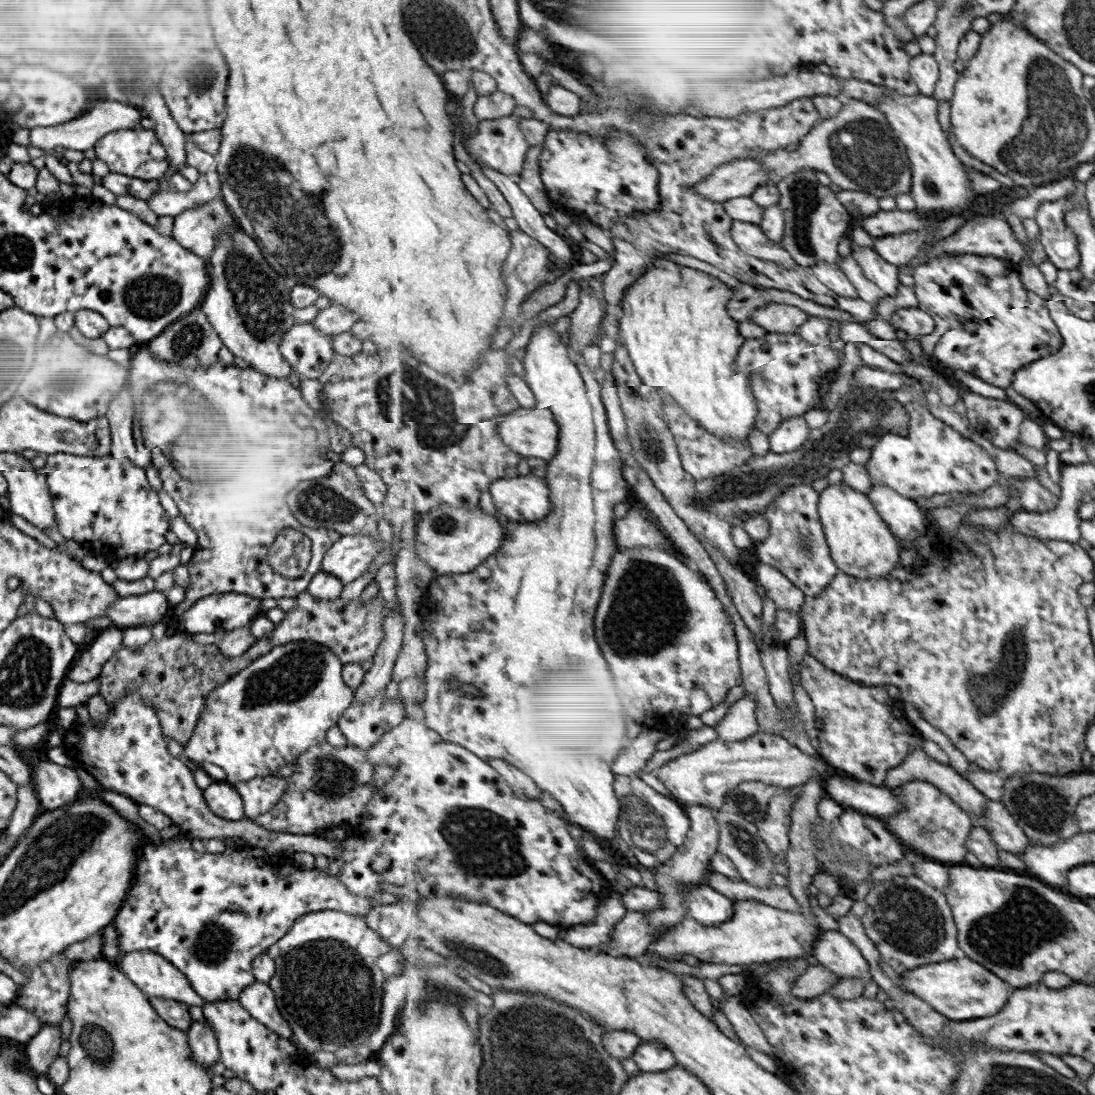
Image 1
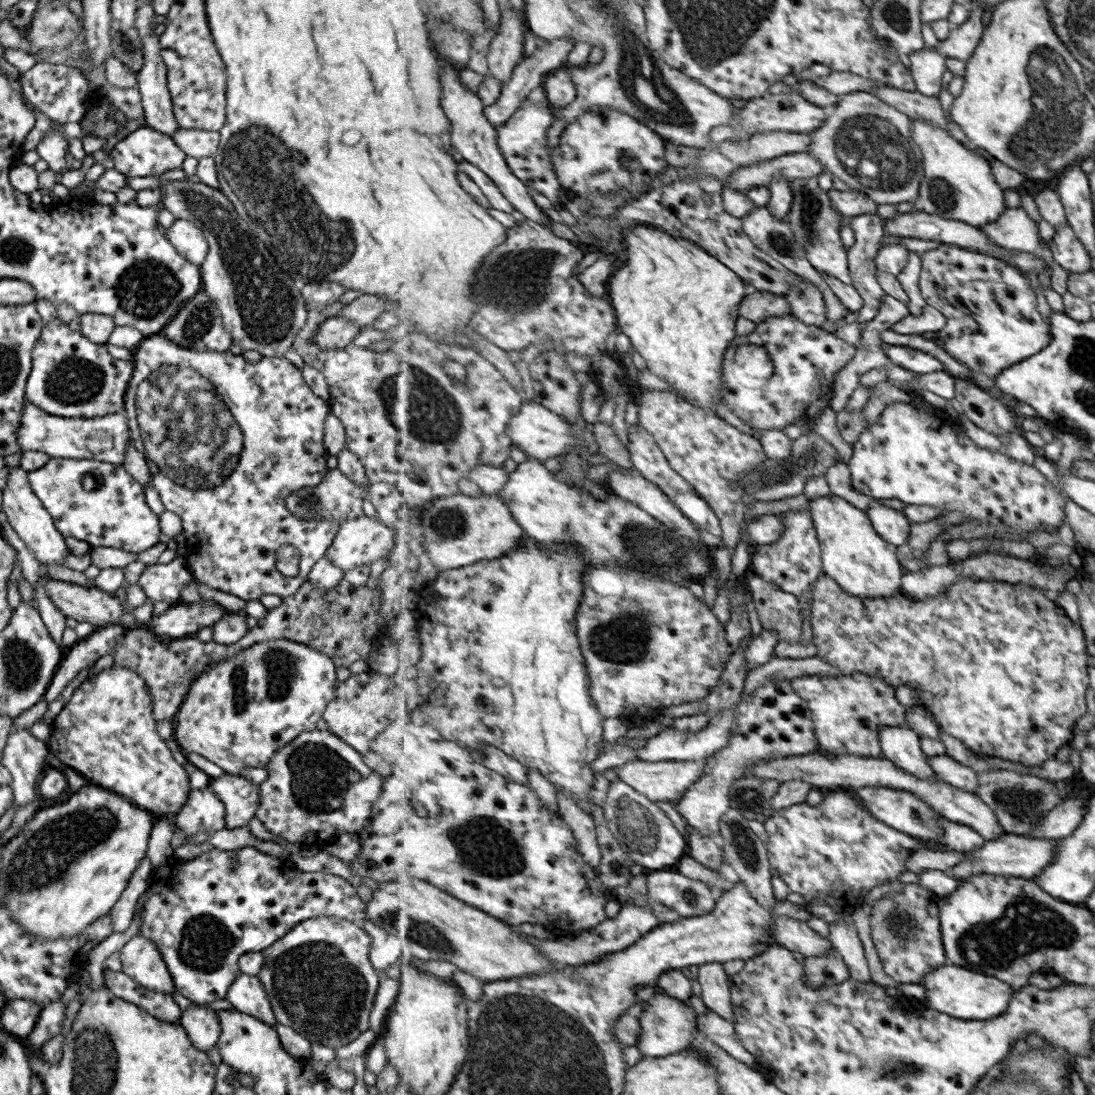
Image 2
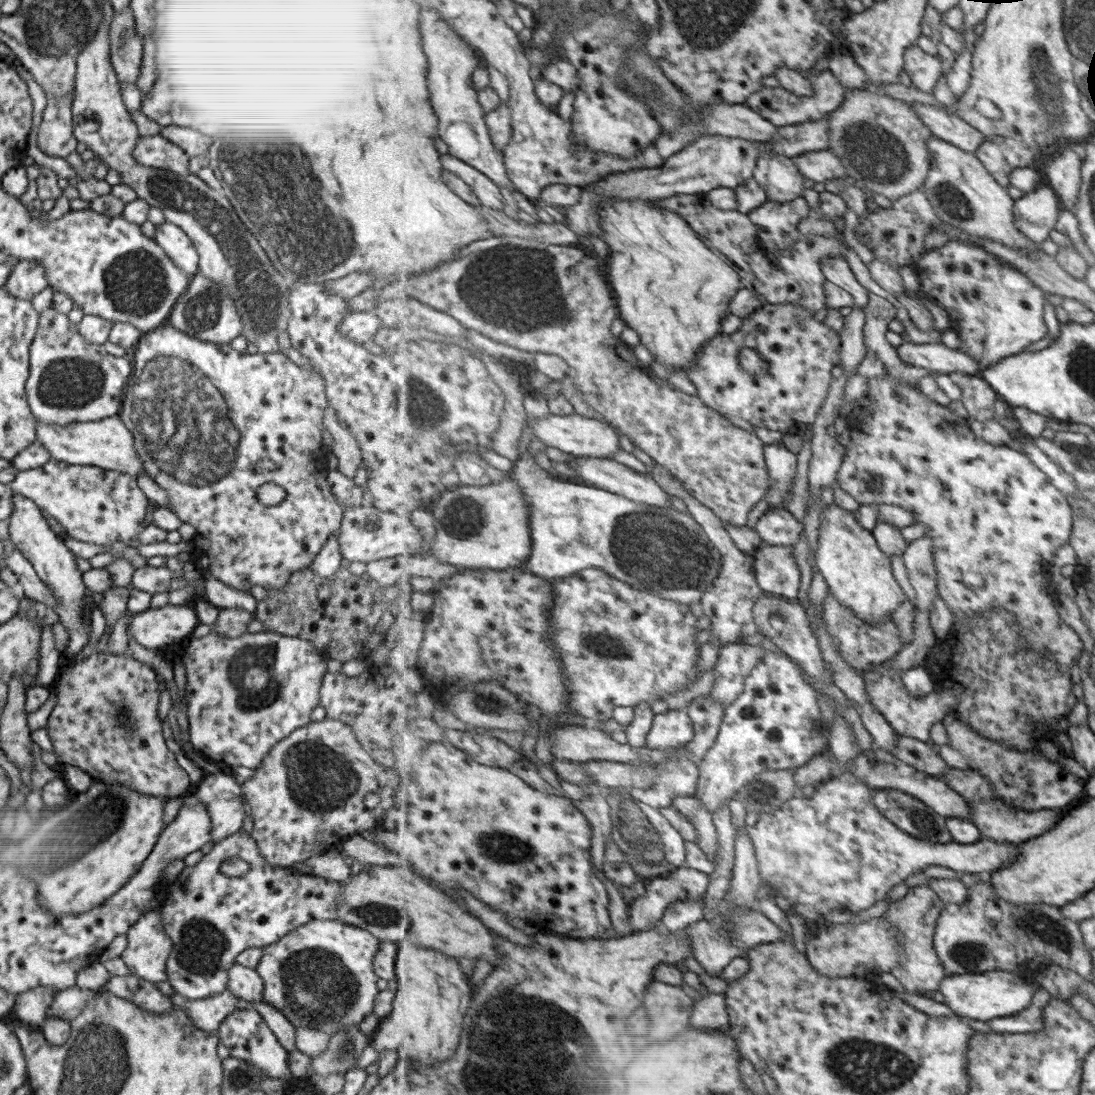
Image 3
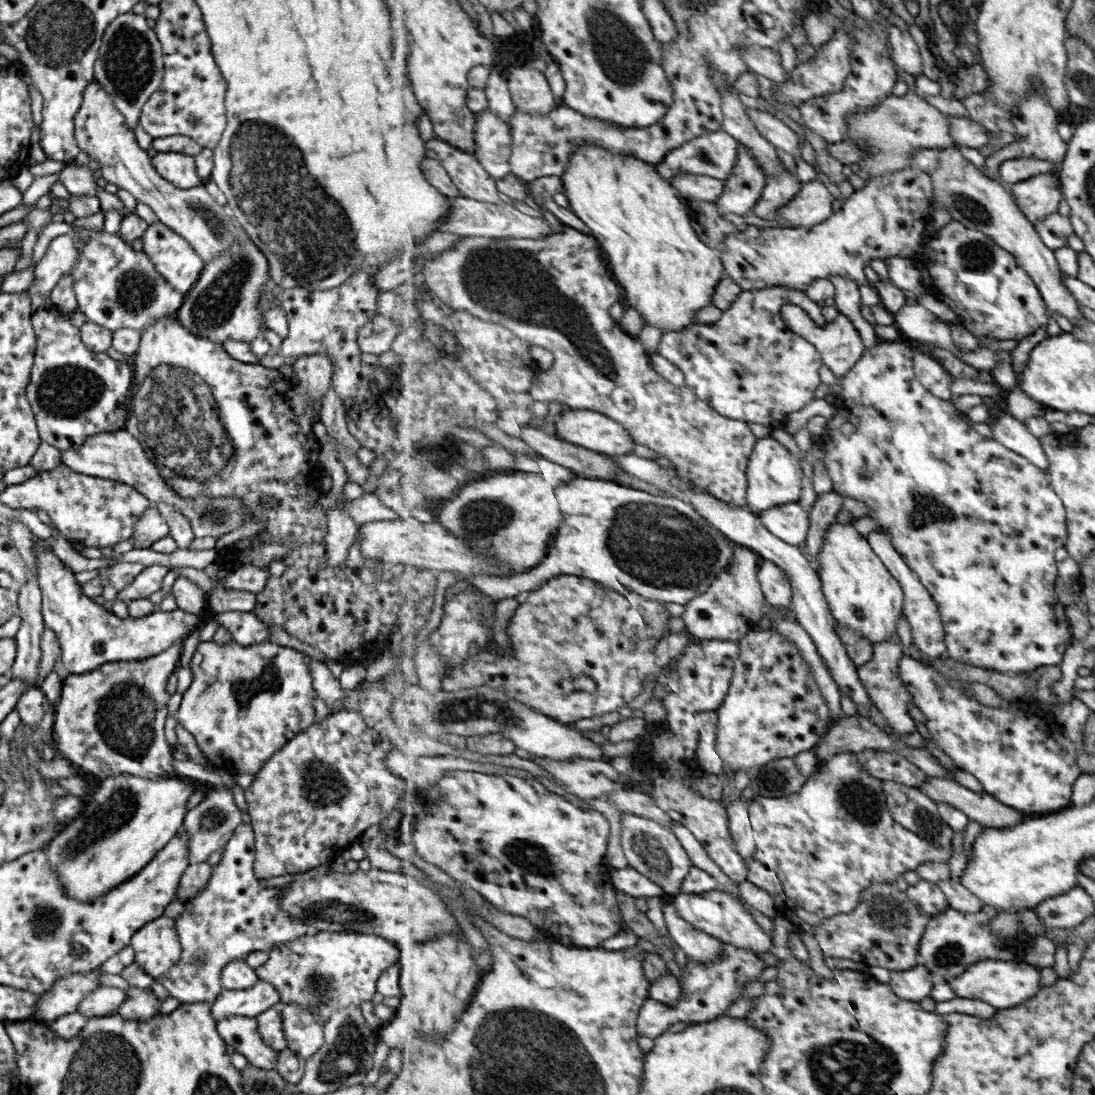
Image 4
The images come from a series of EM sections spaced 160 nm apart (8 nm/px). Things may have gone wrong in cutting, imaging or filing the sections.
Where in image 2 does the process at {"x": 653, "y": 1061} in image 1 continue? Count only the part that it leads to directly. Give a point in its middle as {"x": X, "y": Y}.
{"x": 669, "y": 1025}

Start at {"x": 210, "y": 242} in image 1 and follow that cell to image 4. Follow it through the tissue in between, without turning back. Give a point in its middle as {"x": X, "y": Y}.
{"x": 173, "y": 258}

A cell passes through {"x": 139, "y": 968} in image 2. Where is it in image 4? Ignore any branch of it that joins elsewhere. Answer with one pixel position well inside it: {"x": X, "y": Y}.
{"x": 155, "y": 946}

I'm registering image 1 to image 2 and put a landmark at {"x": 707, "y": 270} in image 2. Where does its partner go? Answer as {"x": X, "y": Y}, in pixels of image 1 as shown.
{"x": 700, "y": 271}

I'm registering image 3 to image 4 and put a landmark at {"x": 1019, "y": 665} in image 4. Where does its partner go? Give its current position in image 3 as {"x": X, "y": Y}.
{"x": 1023, "y": 672}

